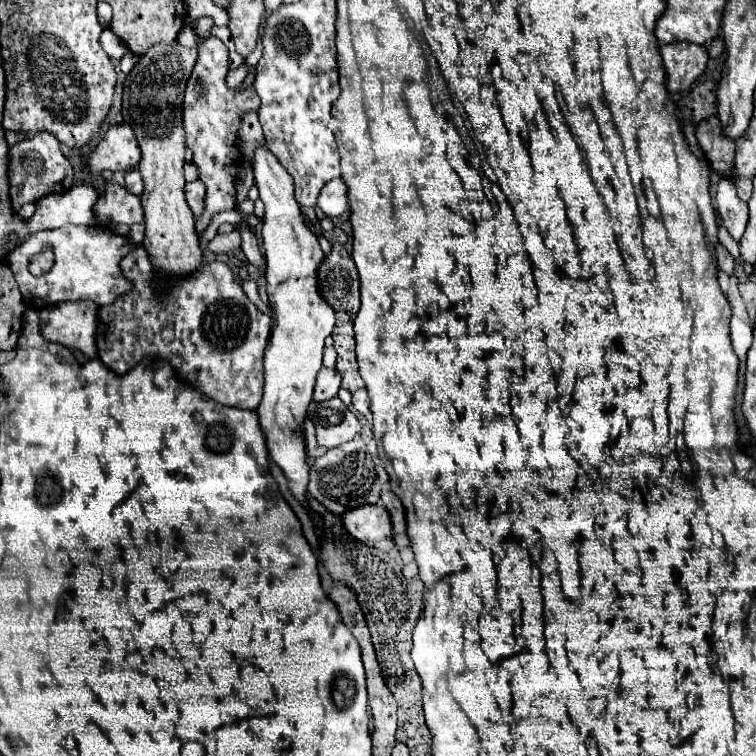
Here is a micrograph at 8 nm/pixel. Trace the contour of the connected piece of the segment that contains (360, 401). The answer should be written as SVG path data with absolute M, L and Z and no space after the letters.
M359 389L353 393L353 407L363 415L369 411L369 397L367 397L365 389Z

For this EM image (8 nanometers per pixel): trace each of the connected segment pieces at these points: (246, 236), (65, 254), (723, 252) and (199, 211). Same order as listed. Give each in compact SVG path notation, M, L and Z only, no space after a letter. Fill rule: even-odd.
M243 221L243 223L239 223L239 225L235 225L235 227L241 231L241 237L243 237L241 249L243 249L245 257L247 257L247 261L263 273L263 271L265 271L265 255L263 255L263 253L261 253L261 249L259 249L257 237L251 233L251 229L249 229L249 225L247 225L245 221Z
M67 225L67 227L41 231L39 235L33 235L31 239L15 247L7 259L15 275L15 281L19 283L23 301L31 309L43 309L61 301L93 301L97 305L109 305L119 295L125 295L133 289L133 283L121 271L121 259L133 247L135 245L127 237L117 235L111 227ZM45 247L53 249L55 265L49 273L41 277L33 277L29 273L29 263Z
M717 243L715 245L715 255L717 255L717 265L719 265L719 269L721 271L725 271L727 275L733 275L733 257L731 257L731 253L721 245L721 243Z
M201 181L187 183L185 185L185 197L187 197L187 203L189 203L193 215L201 217L205 211L205 187L203 187L203 183Z

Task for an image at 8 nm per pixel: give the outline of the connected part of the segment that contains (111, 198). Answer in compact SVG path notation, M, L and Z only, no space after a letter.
M109 183L105 193L101 193L101 197L95 205L95 213L103 221L113 223L113 225L143 223L141 197L129 193L123 185L117 185L117 183Z

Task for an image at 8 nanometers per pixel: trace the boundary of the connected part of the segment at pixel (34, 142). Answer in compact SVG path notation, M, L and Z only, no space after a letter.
M43 131L15 143L9 149L9 183L11 183L11 205L19 211L25 203L35 203L45 195L63 193L73 185L73 167L59 149L59 141Z

